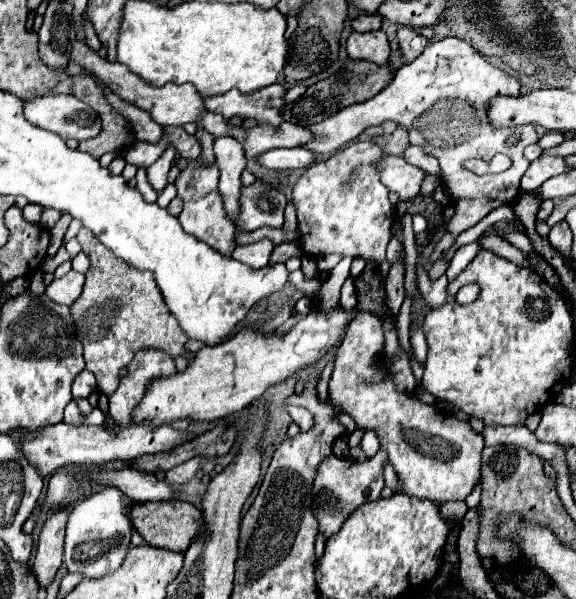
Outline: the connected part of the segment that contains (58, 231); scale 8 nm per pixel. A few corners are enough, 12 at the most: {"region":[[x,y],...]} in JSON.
{"region":[[62,214],[49,230],[48,256],[54,256],[63,238],[72,217]]}

